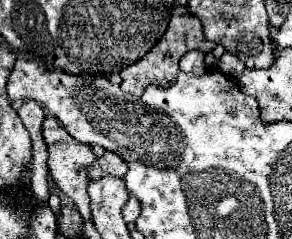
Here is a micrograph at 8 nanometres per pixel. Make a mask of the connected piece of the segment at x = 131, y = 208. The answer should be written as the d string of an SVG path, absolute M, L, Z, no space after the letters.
M128 200L126 202L126 206L124 206L124 210L122 210L122 216L124 216L124 222L134 222L138 216L140 216L140 202L138 200Z

